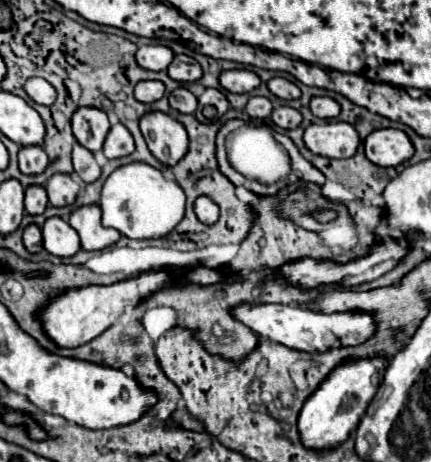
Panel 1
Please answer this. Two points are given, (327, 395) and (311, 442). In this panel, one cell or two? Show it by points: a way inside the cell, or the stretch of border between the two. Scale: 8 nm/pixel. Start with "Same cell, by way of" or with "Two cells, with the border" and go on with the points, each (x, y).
Same cell, by way of (324, 419)

